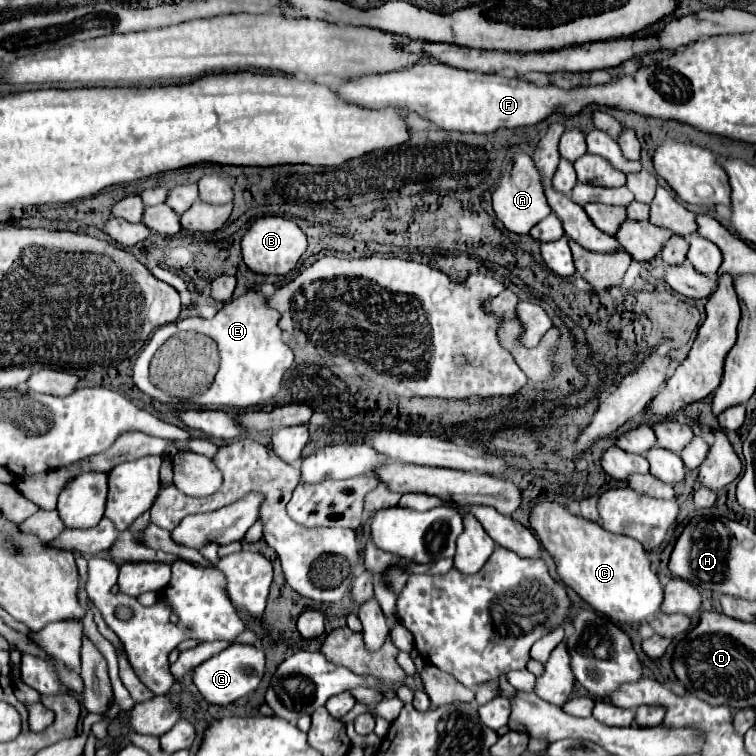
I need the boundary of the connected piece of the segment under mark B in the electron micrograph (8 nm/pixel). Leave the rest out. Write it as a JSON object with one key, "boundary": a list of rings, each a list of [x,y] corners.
{"boundary":[[[282,216],[258,218],[242,238],[244,264],[258,274],[288,274],[296,268],[300,256],[306,252],[306,234],[294,220]]]}

